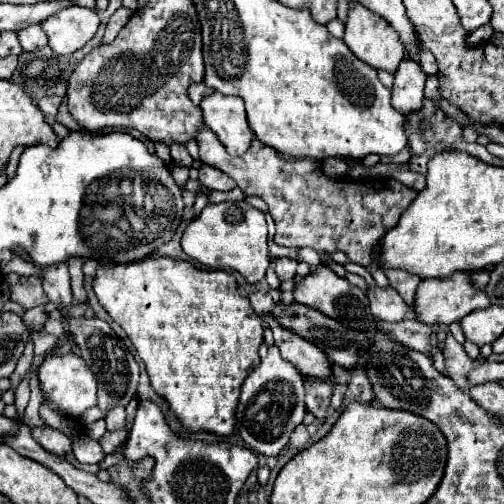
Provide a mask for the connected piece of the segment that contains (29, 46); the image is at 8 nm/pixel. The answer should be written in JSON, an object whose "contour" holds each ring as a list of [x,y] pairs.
{"contour":[[[34,24],[34,26],[28,26],[28,28],[24,28],[24,30],[20,30],[20,32],[18,32],[18,40],[20,40],[24,52],[34,52],[34,50],[44,48],[44,46],[48,44],[48,38],[44,36],[42,28],[36,26],[36,24]]]}

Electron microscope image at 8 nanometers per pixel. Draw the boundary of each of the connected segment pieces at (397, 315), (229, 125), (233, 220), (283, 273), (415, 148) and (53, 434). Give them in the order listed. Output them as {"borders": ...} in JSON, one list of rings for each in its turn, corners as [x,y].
{"borders":[[[[374,286],[368,290],[368,300],[370,300],[372,316],[376,316],[376,320],[400,322],[408,312],[404,298],[394,288]]],[[[214,92],[212,96],[206,96],[200,108],[206,126],[218,136],[232,156],[242,156],[250,148],[254,132],[248,126],[244,100],[240,96],[224,96]]],[[[246,202],[236,204],[208,204],[184,230],[182,250],[208,268],[232,268],[240,272],[246,282],[256,284],[264,278],[270,264],[268,228],[264,214]]],[[[274,258],[272,266],[274,266],[274,272],[278,274],[280,282],[284,282],[284,280],[290,280],[290,278],[296,276],[298,260],[294,260],[294,258]]],[[[424,100],[424,108],[418,114],[412,114],[406,118],[406,132],[408,132],[408,140],[410,140],[410,152],[412,152],[412,160],[410,160],[410,170],[426,174],[426,166],[428,162],[446,150],[462,150],[468,152],[480,160],[486,160],[490,154],[486,152],[484,146],[480,144],[466,144],[460,136],[460,126],[456,124],[456,120],[444,116],[444,112],[440,112],[440,108],[436,108],[430,100]]],[[[50,426],[32,428],[32,436],[40,446],[44,446],[48,452],[54,452],[58,456],[64,456],[64,454],[68,454],[72,450],[72,440],[66,434],[58,432],[58,430],[50,428]]]]}

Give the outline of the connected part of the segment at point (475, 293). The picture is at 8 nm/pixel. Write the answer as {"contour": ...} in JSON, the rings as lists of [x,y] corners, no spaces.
{"contour":[[[454,272],[450,278],[436,280],[436,278],[424,278],[420,282],[420,288],[416,290],[416,318],[426,324],[452,324],[462,320],[472,310],[488,308],[490,300],[488,294],[472,282],[468,272]]]}

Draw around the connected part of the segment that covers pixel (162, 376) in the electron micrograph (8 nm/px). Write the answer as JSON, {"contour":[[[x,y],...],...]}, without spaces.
{"contour":[[[150,256],[150,258],[144,258],[144,260],[138,260],[138,262],[130,262],[130,264],[118,264],[116,268],[112,270],[98,270],[96,278],[94,278],[94,292],[98,296],[98,302],[104,306],[104,310],[112,316],[112,320],[116,324],[122,326],[122,330],[126,332],[126,336],[132,340],[132,344],[136,346],[138,350],[138,356],[142,358],[144,366],[146,366],[146,372],[150,376],[150,382],[152,382],[152,388],[156,390],[158,396],[162,396],[168,406],[170,406],[170,412],[178,418],[180,426],[188,432],[212,432],[220,438],[226,438],[226,436],[232,436],[234,432],[234,426],[236,426],[236,406],[238,406],[238,400],[240,400],[240,388],[246,380],[246,376],[256,368],[260,366],[260,356],[258,356],[258,348],[262,344],[262,322],[258,318],[258,314],[252,310],[248,298],[242,298],[238,294],[238,284],[236,284],[236,278],[230,274],[230,272],[224,272],[224,270],[214,270],[214,272],[208,272],[208,270],[200,270],[196,268],[194,264],[186,262],[186,260],[174,260],[174,258],[162,258],[162,256]]]}

